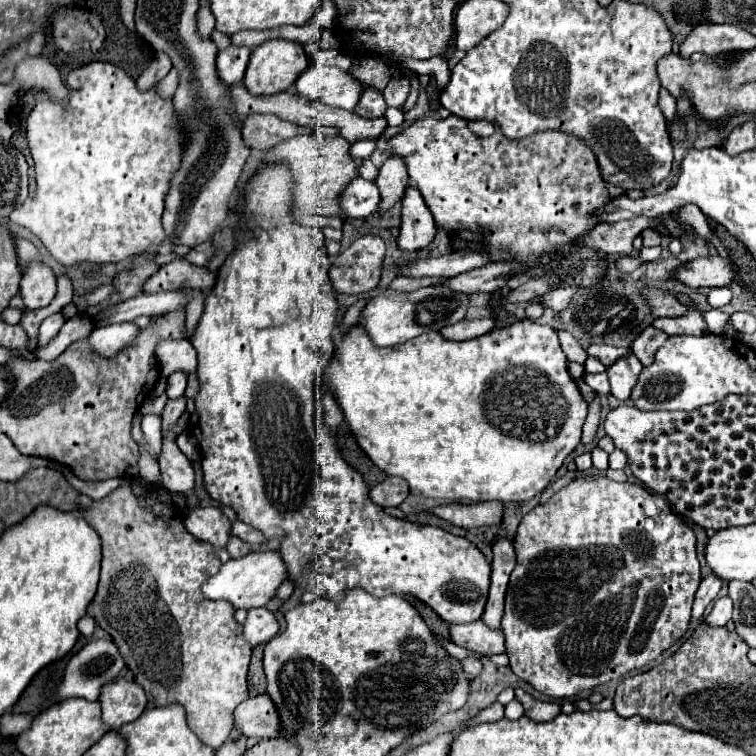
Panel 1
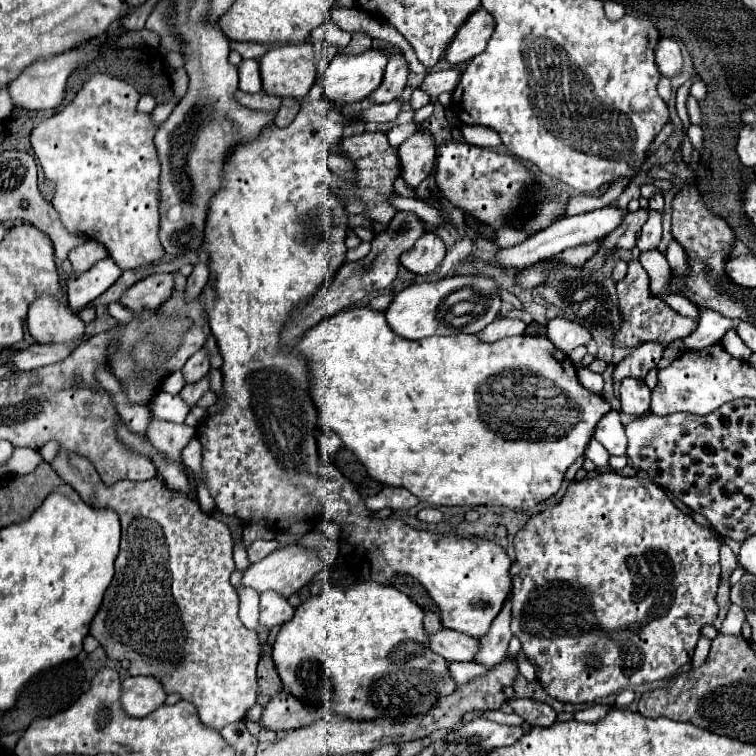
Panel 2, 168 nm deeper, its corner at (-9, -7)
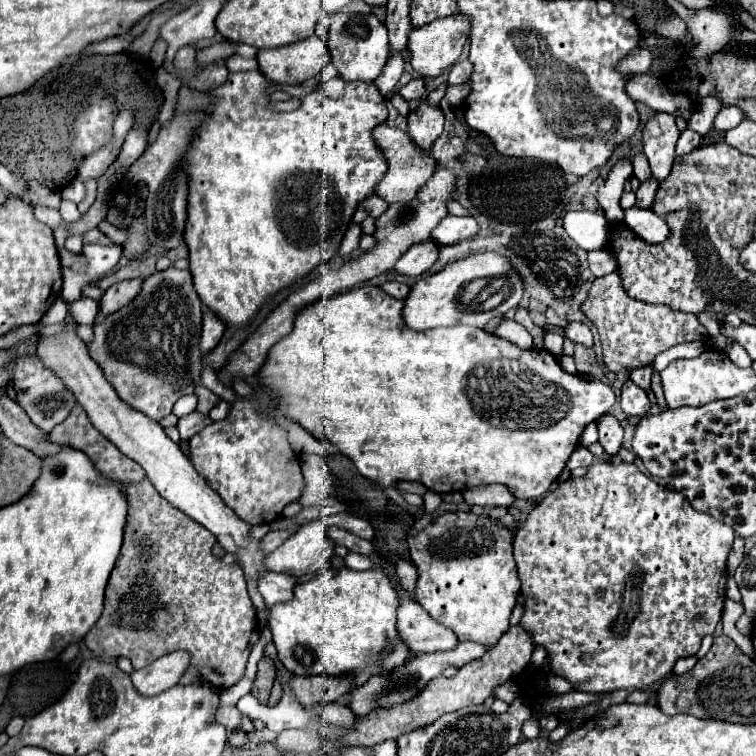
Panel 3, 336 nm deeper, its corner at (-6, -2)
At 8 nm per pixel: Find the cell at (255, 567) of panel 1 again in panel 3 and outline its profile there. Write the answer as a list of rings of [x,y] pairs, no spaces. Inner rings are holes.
[[[312,520],[300,526],[280,548],[264,562],[270,572],[290,572],[294,576],[314,574],[334,554],[334,540],[328,536],[322,520]]]

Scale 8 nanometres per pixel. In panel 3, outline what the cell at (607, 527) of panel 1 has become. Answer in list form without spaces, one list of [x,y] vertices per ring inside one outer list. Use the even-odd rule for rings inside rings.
[[[596,462],[596,464],[592,464],[592,466],[588,468],[586,476],[582,476],[582,478],[570,478],[570,480],[562,482],[556,490],[548,492],[548,494],[542,498],[542,502],[532,508],[532,512],[528,514],[524,526],[518,528],[518,532],[516,532],[516,538],[514,538],[514,560],[516,560],[516,566],[518,566],[518,576],[520,576],[520,580],[522,580],[522,596],[524,596],[524,602],[526,602],[526,610],[524,610],[524,616],[522,616],[522,622],[520,622],[520,624],[522,624],[524,630],[528,630],[528,632],[534,636],[536,646],[544,646],[544,648],[548,650],[548,662],[550,662],[552,672],[554,672],[556,676],[562,676],[562,678],[566,678],[568,682],[572,682],[572,684],[576,686],[576,690],[580,690],[580,692],[646,690],[646,688],[650,688],[652,684],[656,684],[658,680],[664,680],[664,678],[672,672],[672,668],[674,668],[674,664],[676,664],[678,658],[696,656],[696,652],[698,652],[698,648],[700,648],[700,644],[702,644],[702,638],[708,636],[708,634],[714,634],[714,628],[716,628],[716,624],[720,622],[722,606],[724,606],[724,598],[726,598],[726,582],[728,582],[726,558],[728,558],[728,552],[730,552],[730,548],[732,548],[732,542],[734,542],[734,530],[732,530],[730,526],[718,522],[718,520],[712,518],[710,514],[704,514],[704,512],[694,510],[694,508],[690,506],[690,502],[688,502],[680,492],[670,490],[670,488],[664,488],[664,486],[660,486],[658,482],[650,480],[646,474],[642,474],[642,472],[636,468],[636,464],[620,464],[620,466],[614,466],[612,462]],[[584,654],[590,654],[590,662],[584,662],[584,660],[582,660]]]

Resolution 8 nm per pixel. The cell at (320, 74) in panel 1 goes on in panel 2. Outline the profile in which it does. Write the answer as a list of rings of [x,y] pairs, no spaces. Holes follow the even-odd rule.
[[[365,51],[361,55],[339,53],[323,75],[323,91],[335,105],[367,99],[383,81],[387,57],[383,51]]]

